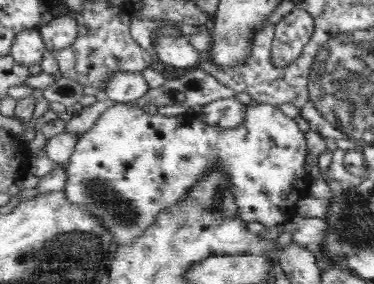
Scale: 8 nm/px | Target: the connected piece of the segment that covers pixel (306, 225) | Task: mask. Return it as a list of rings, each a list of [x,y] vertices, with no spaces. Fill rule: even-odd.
[[[295,215],[294,220],[283,222],[278,227],[278,233],[290,234],[292,243],[304,246],[312,251],[319,259],[321,259],[321,242],[326,236],[326,221],[323,218],[304,218],[300,215]]]

